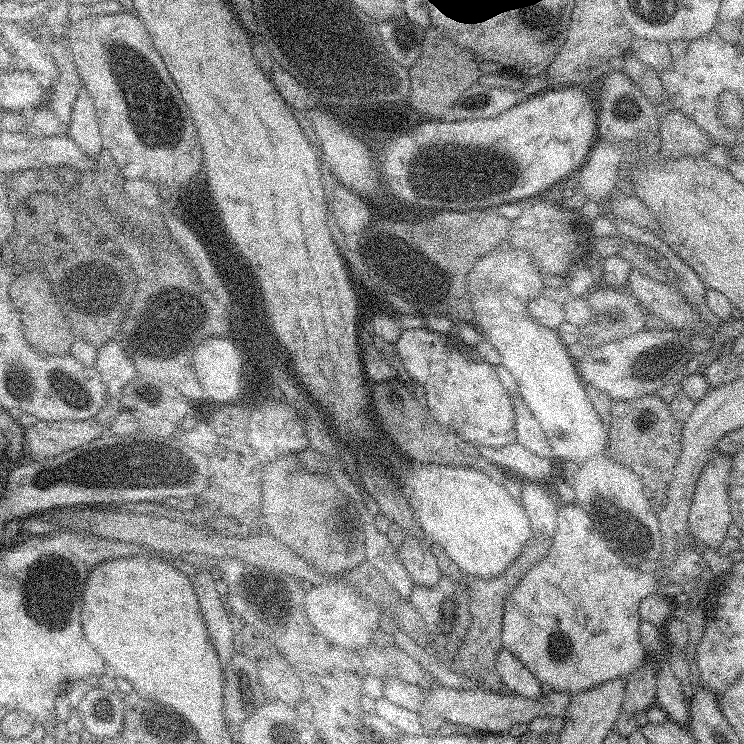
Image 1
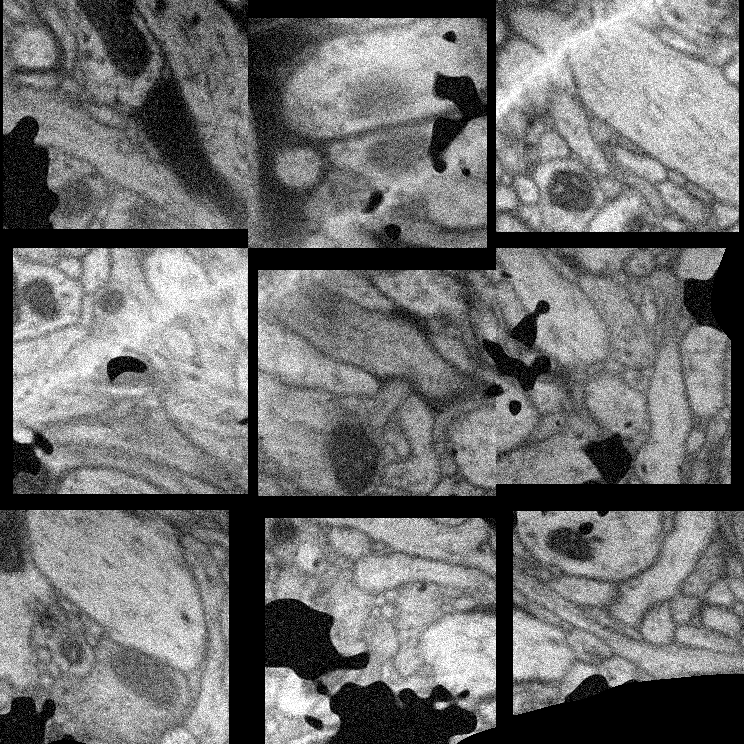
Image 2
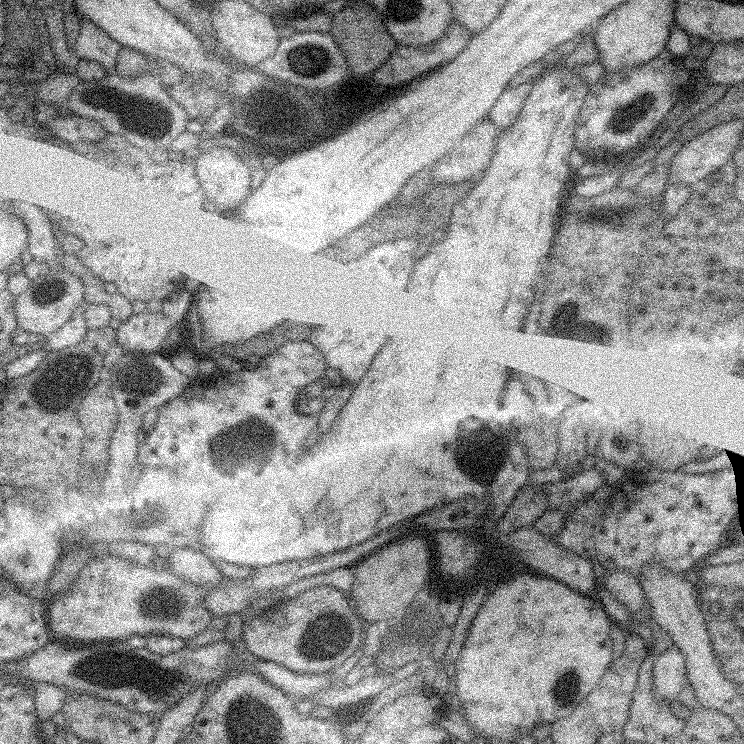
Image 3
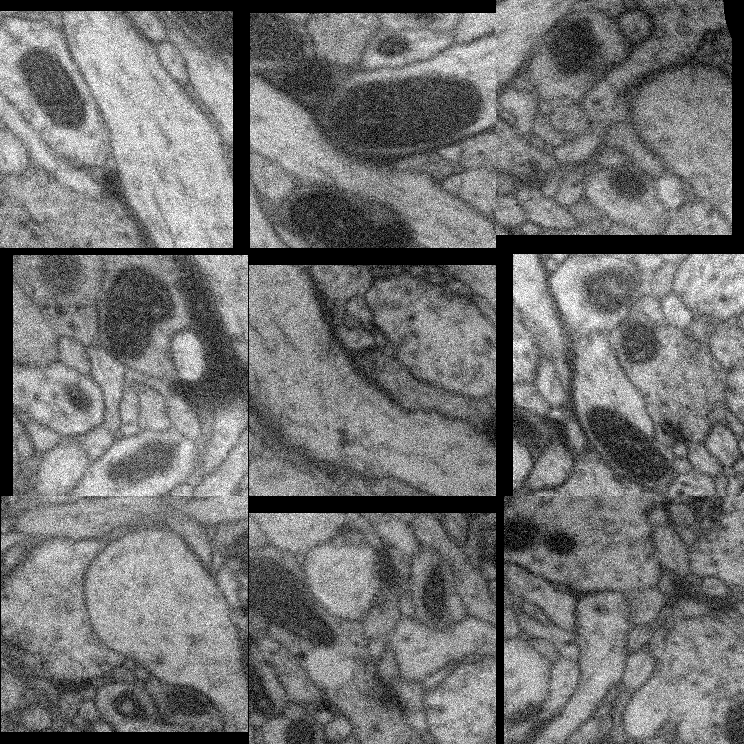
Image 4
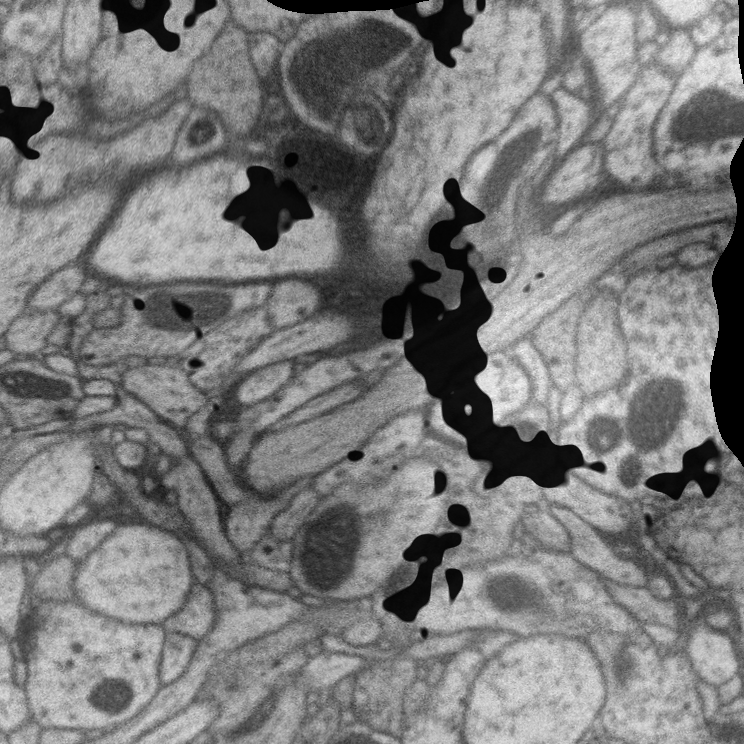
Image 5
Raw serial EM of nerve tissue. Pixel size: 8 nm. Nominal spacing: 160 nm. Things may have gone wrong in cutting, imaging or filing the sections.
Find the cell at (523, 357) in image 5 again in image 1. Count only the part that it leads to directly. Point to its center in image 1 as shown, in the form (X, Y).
(112, 364)

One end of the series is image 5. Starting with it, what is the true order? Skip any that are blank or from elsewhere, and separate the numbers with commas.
5, 2, 1, 4, 3

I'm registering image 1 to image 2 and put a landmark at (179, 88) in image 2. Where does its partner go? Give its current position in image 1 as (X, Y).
(220, 166)

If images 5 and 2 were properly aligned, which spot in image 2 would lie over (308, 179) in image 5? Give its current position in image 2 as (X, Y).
(275, 62)

